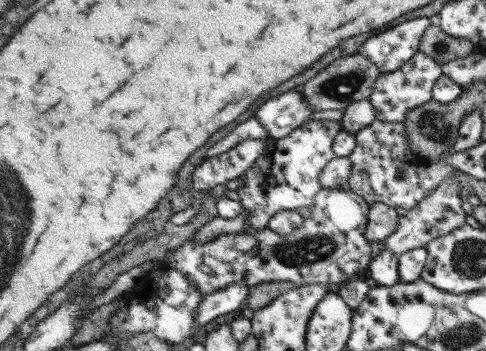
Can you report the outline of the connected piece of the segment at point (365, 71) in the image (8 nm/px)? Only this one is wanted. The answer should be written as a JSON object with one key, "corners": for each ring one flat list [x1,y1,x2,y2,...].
{"corners":[[359,51,335,60,313,79,302,84,300,91,305,94,313,110,343,110,353,102,369,99,382,74,370,58]]}

